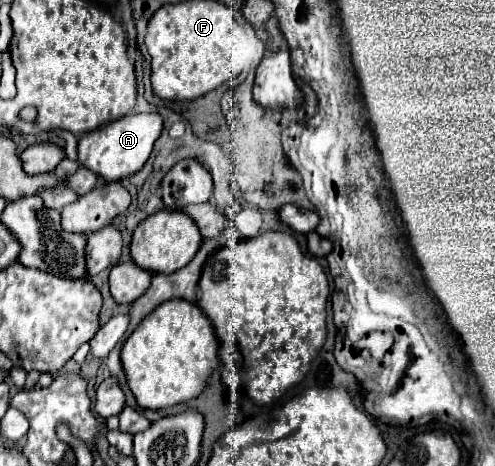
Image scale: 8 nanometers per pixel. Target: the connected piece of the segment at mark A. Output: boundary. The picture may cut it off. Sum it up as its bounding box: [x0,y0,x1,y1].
[77,113,163,181]

